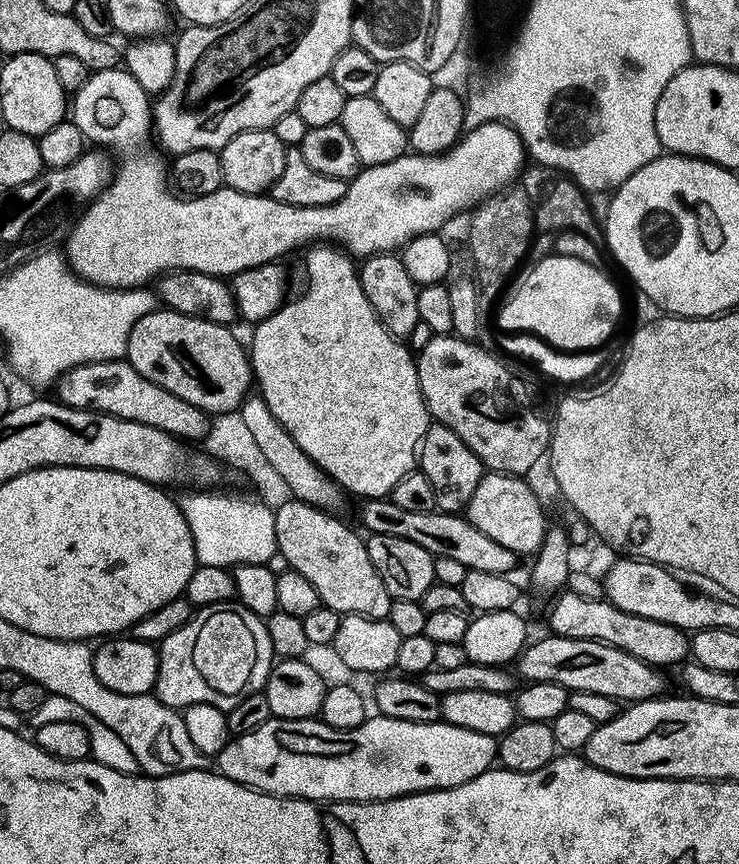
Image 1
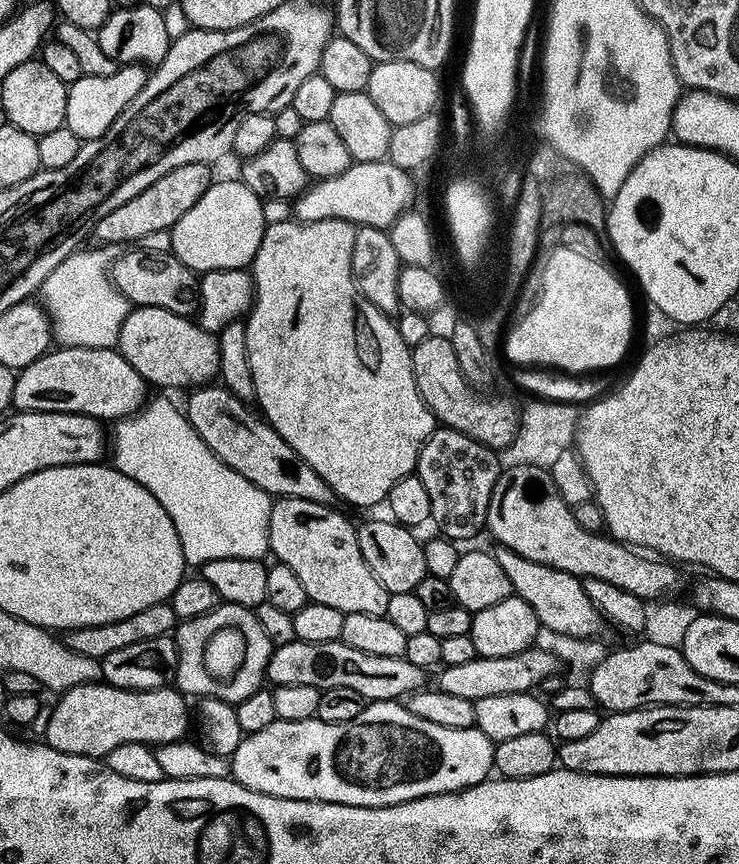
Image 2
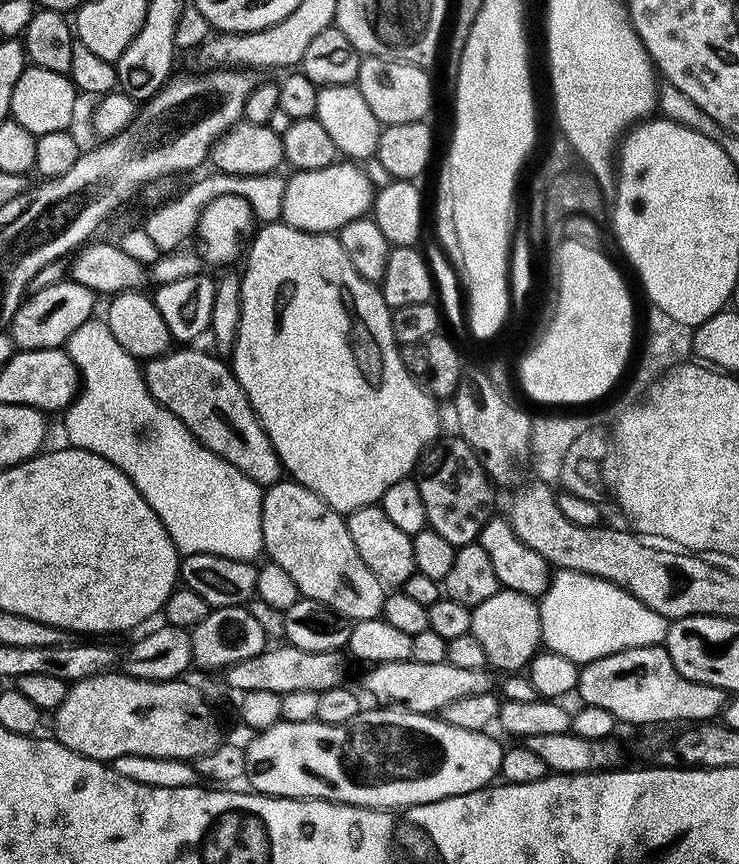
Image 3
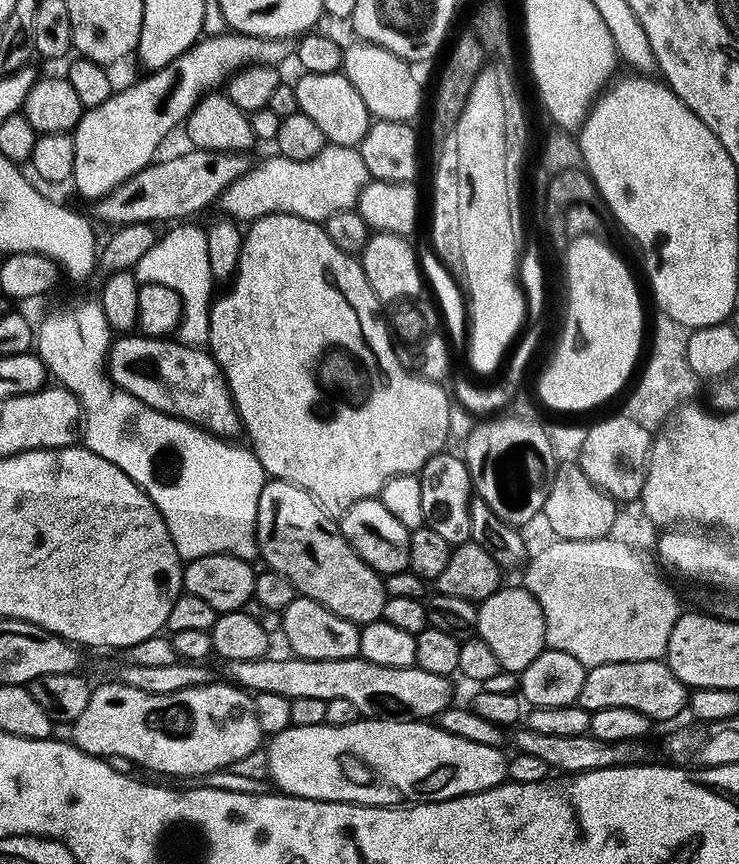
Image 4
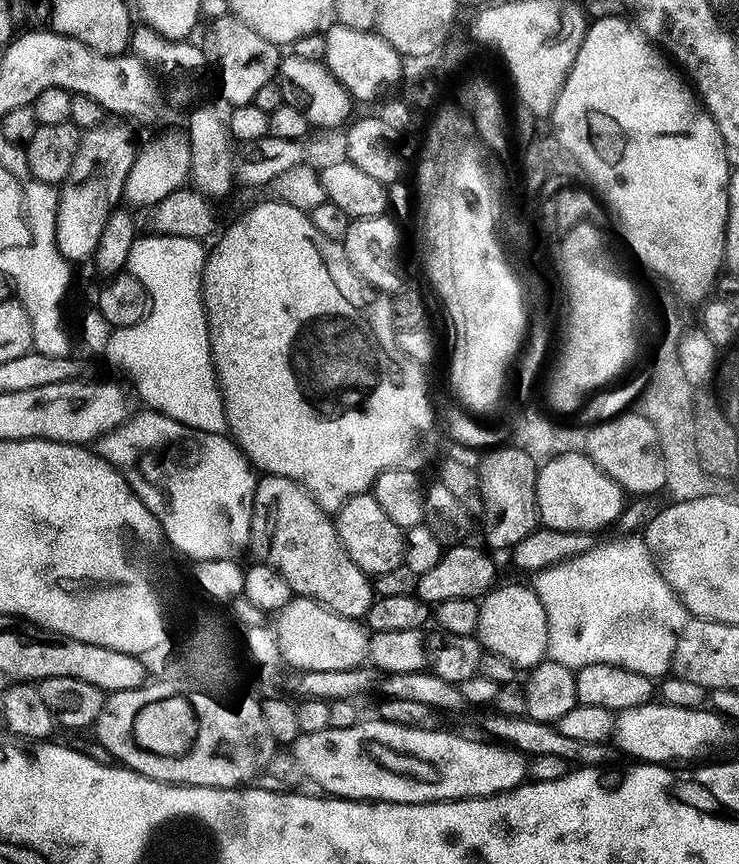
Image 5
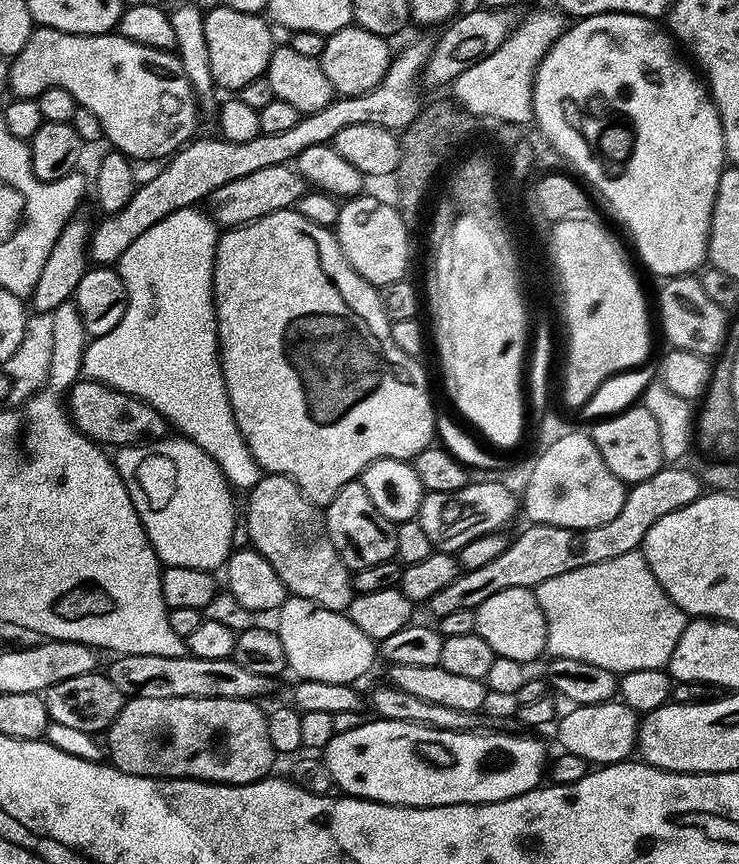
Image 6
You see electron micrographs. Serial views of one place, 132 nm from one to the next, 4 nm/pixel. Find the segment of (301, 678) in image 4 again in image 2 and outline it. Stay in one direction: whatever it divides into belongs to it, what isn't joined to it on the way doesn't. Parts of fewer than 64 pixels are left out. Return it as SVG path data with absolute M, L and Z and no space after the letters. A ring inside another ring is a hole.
M535 646L518 654L506 654L506 658L486 658L476 655L474 662L441 667L438 687L446 694L455 694L458 698L466 698L473 702L498 694L535 693L546 678L557 675L556 667L558 661L554 654Z

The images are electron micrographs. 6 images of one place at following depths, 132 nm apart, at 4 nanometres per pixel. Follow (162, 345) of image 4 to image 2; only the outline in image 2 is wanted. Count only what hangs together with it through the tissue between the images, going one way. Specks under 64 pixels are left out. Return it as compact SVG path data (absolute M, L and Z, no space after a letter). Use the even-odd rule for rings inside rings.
M197 386L191 389L187 396L186 415L190 426L194 426L198 438L202 438L202 442L206 442L206 446L210 446L212 453L222 462L226 462L226 466L230 466L230 470L238 470L238 474L242 474L242 478L246 478L246 482L254 482L254 486L258 486L265 494L273 498L306 498L306 502L318 502L329 506L337 503L338 497L334 494L334 490L330 490L330 486L326 486L322 474L318 474L318 470L314 470L314 466L306 463L273 430L272 425L267 420L261 418L255 411L252 413L248 409L251 407L245 401L240 400L234 394L230 394L228 388L223 386Z

